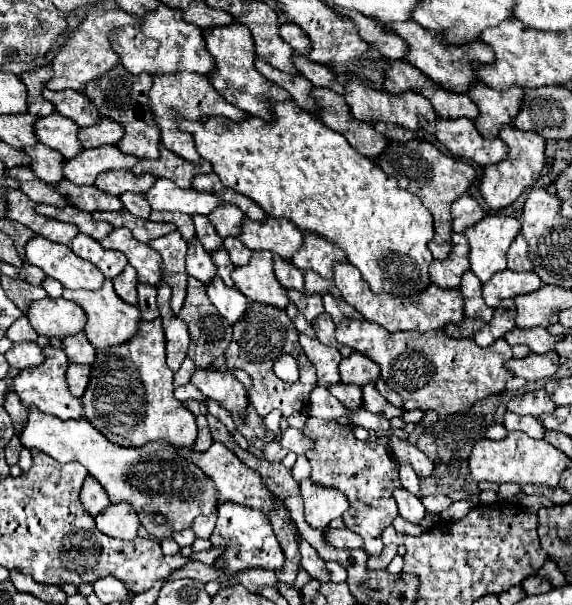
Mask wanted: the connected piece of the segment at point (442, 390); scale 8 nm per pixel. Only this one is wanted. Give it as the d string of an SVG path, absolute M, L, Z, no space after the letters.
M343 320L337 326L337 342L377 362L385 384L401 394L405 410L433 410L441 418L465 412L473 402L503 392L507 380L513 378L505 368L505 360L531 354L529 346L509 346L503 338L493 342L493 346L481 348L469 338L449 338L443 330L427 334L399 332L389 336L383 326L367 320Z

